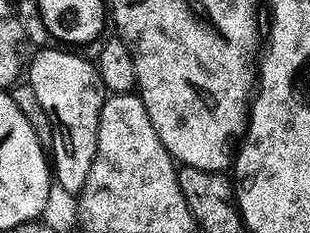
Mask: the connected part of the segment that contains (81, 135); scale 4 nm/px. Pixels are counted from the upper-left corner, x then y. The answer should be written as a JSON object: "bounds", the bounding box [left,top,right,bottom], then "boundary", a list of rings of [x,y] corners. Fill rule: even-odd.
{"bounds":[27,46,107,194],"boundary":[[[45,46],[38,52],[41,53],[30,64],[28,61],[27,82],[35,90],[35,98],[39,98],[39,106],[43,106],[53,127],[51,176],[56,187],[58,184],[65,192],[79,194],[95,158],[99,114],[105,105],[107,93],[92,59],[84,60],[73,53],[76,51],[61,46]]]}

